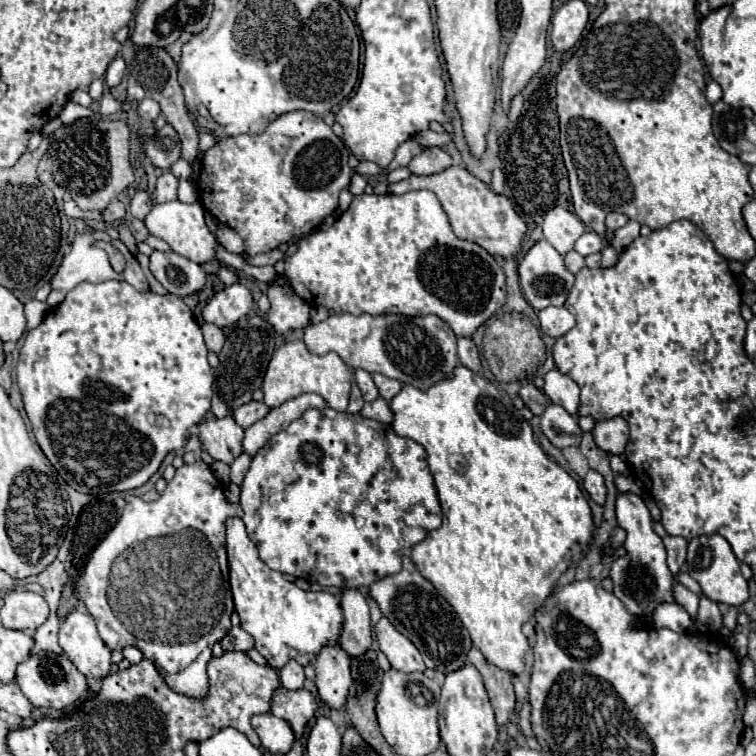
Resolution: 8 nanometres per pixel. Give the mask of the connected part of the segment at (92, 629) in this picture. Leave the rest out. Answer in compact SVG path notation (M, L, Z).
M70 612L60 624L58 642L70 662L86 676L102 680L110 672L110 650L100 638L90 614Z

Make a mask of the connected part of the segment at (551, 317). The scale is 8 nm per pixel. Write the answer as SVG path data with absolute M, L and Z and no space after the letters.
M548 306L548 308L540 310L538 320L540 320L542 332L552 338L564 336L576 324L574 316L566 308L556 308L556 306Z

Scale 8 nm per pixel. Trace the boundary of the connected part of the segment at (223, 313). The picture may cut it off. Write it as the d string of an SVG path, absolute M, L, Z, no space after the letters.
M232 284L216 292L212 300L208 300L202 310L202 318L204 322L210 322L218 328L226 328L234 324L240 316L246 316L252 310L252 304L254 300L250 290L242 284Z

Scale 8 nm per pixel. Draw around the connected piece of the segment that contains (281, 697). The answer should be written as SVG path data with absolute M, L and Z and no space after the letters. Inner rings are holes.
M278 688L272 696L272 708L270 712L278 718L284 718L290 726L296 738L302 738L304 728L308 720L316 712L316 700L308 690L286 690Z

